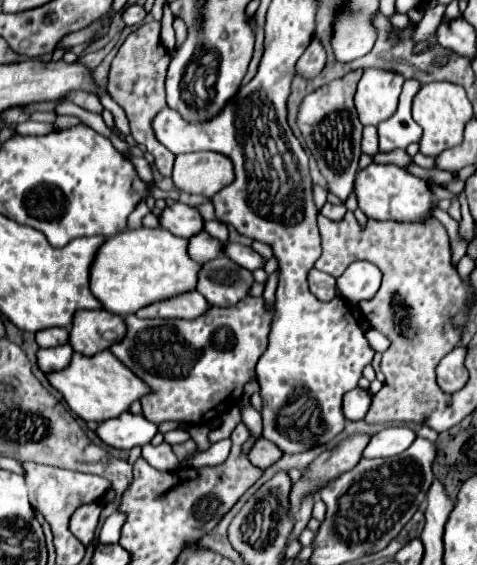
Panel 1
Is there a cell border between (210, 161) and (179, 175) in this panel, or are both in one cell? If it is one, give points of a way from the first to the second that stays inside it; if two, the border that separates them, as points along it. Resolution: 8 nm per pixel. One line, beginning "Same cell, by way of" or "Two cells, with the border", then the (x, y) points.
Same cell, by way of (197, 171)

